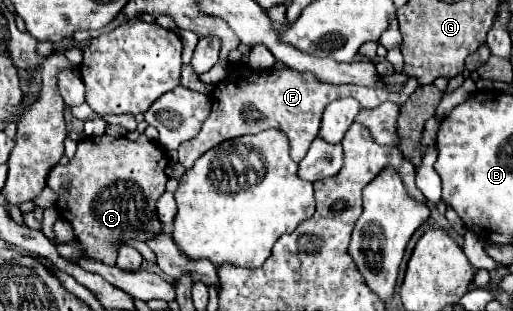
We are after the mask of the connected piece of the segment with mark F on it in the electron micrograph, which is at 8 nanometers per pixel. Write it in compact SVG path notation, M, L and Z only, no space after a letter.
M243 63L229 65L229 75L223 81L219 81L217 89L213 89L211 93L211 113L205 119L201 131L197 133L195 139L189 139L187 143L179 145L179 163L189 169L203 153L213 149L221 141L235 139L235 137L249 135L249 133L259 133L269 127L277 127L289 137L291 157L295 161L301 161L311 141L319 135L319 123L321 123L323 109L333 99L353 97L361 103L363 109L373 109L387 99L403 105L417 87L419 83L415 77L409 77L405 87L395 93L395 91L371 89L371 87L359 87L359 85L325 85L325 83L319 83L313 75L293 73L291 69L253 71Z

